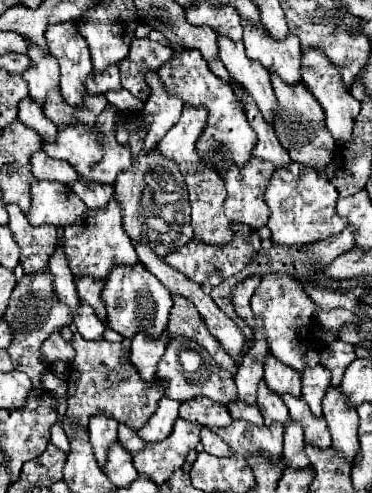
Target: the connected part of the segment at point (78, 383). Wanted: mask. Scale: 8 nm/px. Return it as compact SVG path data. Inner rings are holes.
M73 335L73 347L77 351L75 361L71 365L71 377L69 377L69 391L67 391L67 419L73 421L77 427L87 429L87 423L93 415L113 417L119 423L125 423L133 431L139 431L145 421L153 415L157 409L157 401L163 397L165 391L161 391L159 381L153 385L141 383L141 377L137 371L133 371L131 363L121 363L121 343L109 343L109 341L85 341L81 335Z

